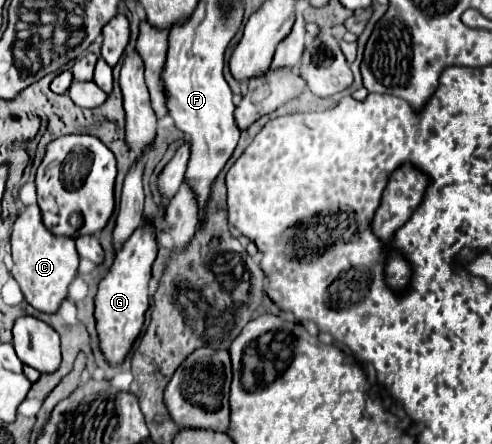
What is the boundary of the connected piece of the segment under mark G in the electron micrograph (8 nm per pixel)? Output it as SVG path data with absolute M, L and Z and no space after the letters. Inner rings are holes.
M142 224L132 238L122 246L122 250L116 254L116 260L110 268L110 272L102 278L96 294L96 332L98 332L98 348L104 354L106 362L110 366L116 366L124 362L128 356L134 340L142 332L144 326L144 314L150 306L150 294L148 294L148 282L150 282L150 266L158 254L156 246L156 234L154 228L148 224Z

